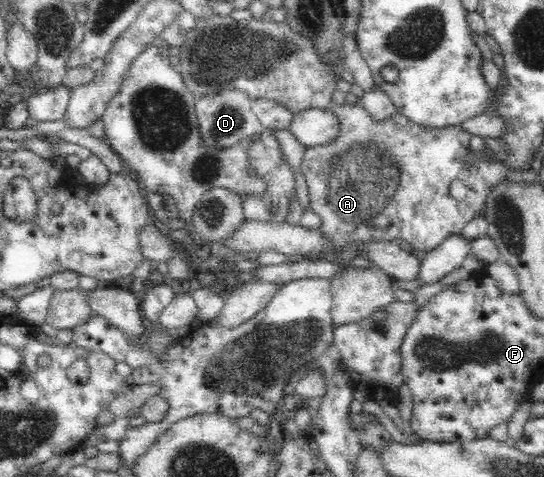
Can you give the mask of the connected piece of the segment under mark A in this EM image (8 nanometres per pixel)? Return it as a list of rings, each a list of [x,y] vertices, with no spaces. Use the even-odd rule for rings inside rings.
[[[360,103],[332,104],[329,109],[341,122],[341,135],[327,145],[307,148],[301,171],[309,189],[308,207],[321,216],[320,231],[336,247],[345,247],[357,239],[394,241],[401,237],[413,250],[427,253],[451,233],[461,233],[473,219],[483,218],[487,193],[499,179],[506,177],[508,168],[501,162],[471,155],[472,135],[460,126],[426,129],[397,112],[387,121],[374,121]],[[457,179],[467,189],[463,201],[456,201],[449,192],[449,186]]]

